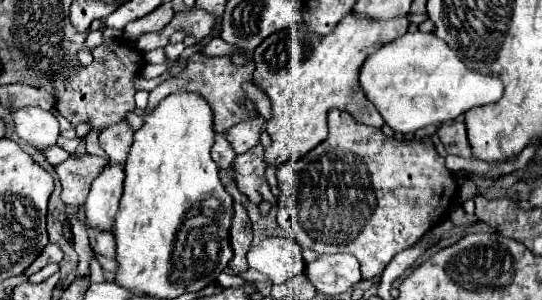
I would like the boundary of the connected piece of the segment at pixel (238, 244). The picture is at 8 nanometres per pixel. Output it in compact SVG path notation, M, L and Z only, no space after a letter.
M234 203L234 217L232 217L232 229L230 229L230 243L234 249L234 257L230 261L230 267L234 271L246 271L246 253L250 249L252 241L252 223L248 219L248 213L244 205Z

